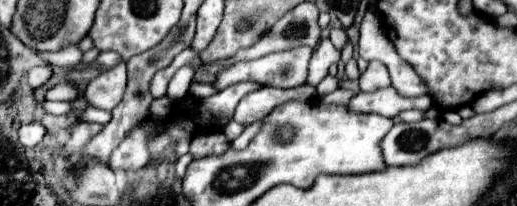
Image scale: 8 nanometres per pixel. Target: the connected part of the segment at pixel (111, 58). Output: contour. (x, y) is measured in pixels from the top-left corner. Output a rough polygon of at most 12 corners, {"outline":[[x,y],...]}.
{"outline":[[101,52],[97,66],[111,68],[121,62],[117,52]]}

